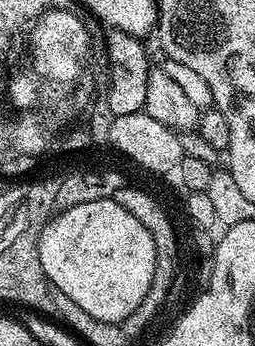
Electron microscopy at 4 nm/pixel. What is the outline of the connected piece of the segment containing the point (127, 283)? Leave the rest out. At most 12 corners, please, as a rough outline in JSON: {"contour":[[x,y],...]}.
{"contour":[[115,198],[44,225],[46,277],[99,321],[154,278],[150,231]]}

